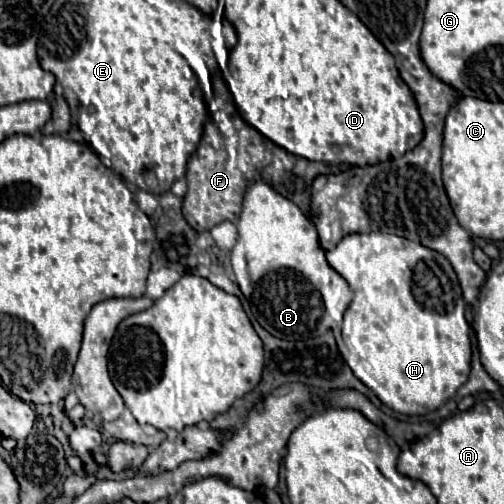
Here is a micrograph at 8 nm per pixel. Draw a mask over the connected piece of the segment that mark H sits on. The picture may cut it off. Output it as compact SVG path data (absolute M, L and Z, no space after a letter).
M354 233L354 235L346 235L332 251L326 253L328 263L348 281L350 289L354 291L354 299L350 303L350 307L344 313L344 323L342 323L342 339L344 349L340 349L340 355L345 363L351 368L352 372L370 391L374 391L374 395L390 409L404 413L407 416L420 415L424 416L428 411L438 409L444 401L454 398L458 387L462 383L466 383L468 373L470 373L470 357L472 357L472 349L470 349L470 325L464 319L464 311L466 311L466 303L462 297L462 289L458 283L458 277L450 265L450 261L446 257L442 257L440 253L416 243L416 241L408 241L404 237L398 235L386 235L386 233Z

